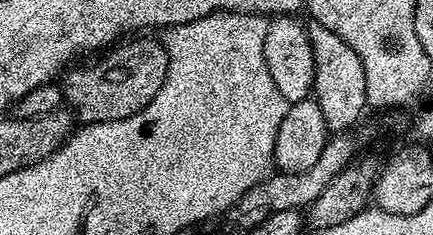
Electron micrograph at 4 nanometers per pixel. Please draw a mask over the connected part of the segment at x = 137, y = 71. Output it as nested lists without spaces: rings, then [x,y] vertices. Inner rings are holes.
[[[159,39],[127,40],[96,58],[101,60],[85,68],[69,67],[63,73],[64,104],[74,110],[75,119],[81,125],[130,118],[151,104],[154,94],[162,90],[168,69],[168,52],[163,43]]]

